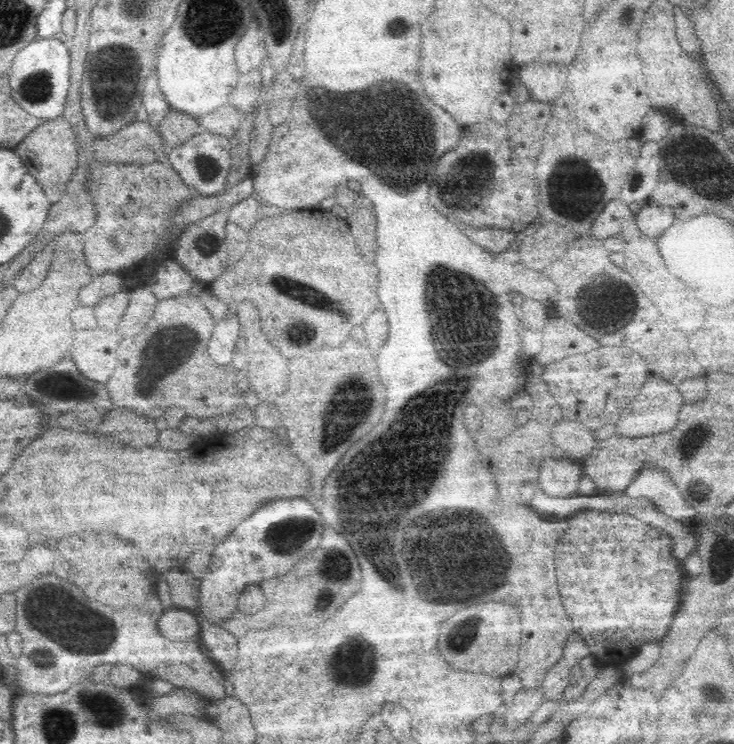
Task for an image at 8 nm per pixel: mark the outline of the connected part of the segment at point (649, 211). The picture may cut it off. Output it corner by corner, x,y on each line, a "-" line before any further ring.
645,204
636,214
637,228
646,236
658,238
676,220
675,207

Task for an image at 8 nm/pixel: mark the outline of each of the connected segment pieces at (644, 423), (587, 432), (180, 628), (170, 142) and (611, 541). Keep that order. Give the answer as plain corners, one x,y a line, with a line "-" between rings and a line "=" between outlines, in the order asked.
649,374
648,380
644,382
644,386
639,392
640,394
636,395
634,402
630,403
630,408
622,411
616,425
618,428
615,428
614,434
618,432
620,436
625,438
636,438
636,436
650,438
652,434
668,432
670,428
676,426
678,412
682,408
684,398
682,398
680,390
674,384
661,379
658,375
=
562,420
553,429
552,438
556,446
562,446
564,457
568,460
581,461
590,456
596,448
601,435
598,431
581,427
577,422
=
167,606
158,620
158,631
170,640
190,640
196,638
203,628
196,615
188,609
=
170,109
162,120
159,130
168,148
174,148
192,135
202,132
202,128
192,116
=
586,510
570,518
570,526
562,534
562,540
558,540
554,552
558,588
574,630
584,638
597,662
622,665
642,644
660,640
668,632
680,604
680,582
684,574
682,563
672,555
672,544
670,535
662,534
628,514

